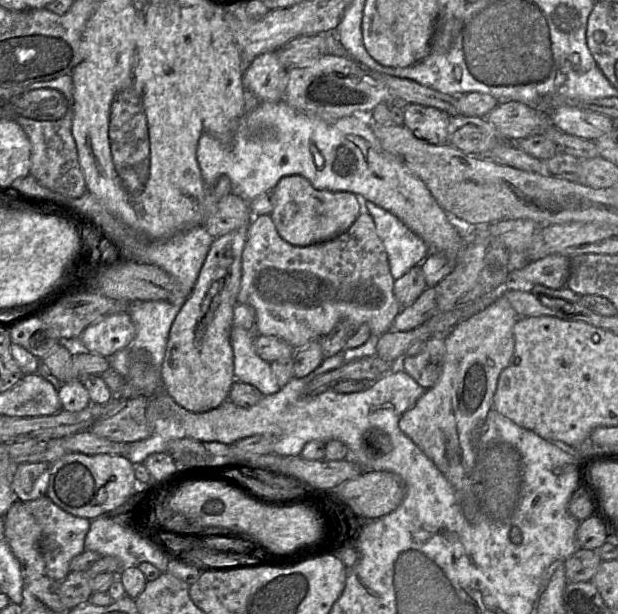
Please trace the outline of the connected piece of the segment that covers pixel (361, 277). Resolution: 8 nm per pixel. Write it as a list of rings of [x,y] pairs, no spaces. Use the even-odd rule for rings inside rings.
[[[362,211],[343,233],[329,240],[305,246],[286,241],[279,234],[270,214],[253,216],[242,253],[242,275],[238,304],[251,305],[256,313],[257,335],[275,336],[295,349],[328,334],[345,319],[366,323],[371,334],[382,335],[390,331],[396,316],[402,310],[395,297],[394,281],[389,268],[385,247],[377,235],[369,213]]]

